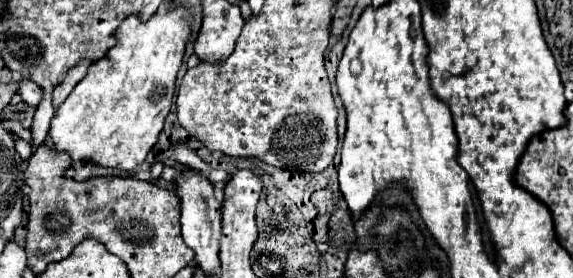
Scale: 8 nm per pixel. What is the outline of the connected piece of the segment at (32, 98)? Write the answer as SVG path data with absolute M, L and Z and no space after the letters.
M21 78L19 80L19 94L21 94L25 104L29 104L31 108L37 108L41 104L41 98L43 98L43 88L37 86L35 82Z

